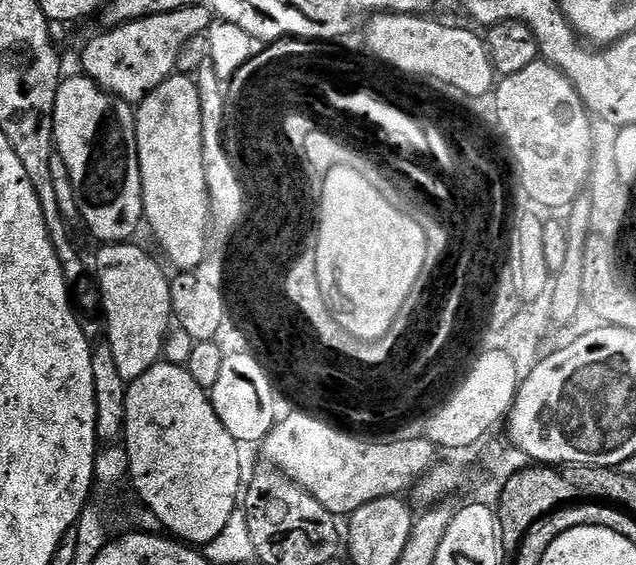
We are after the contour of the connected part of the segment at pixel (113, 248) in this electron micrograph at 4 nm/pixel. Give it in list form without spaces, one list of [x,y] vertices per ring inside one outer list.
[[[128,241],[125,243],[109,243],[100,246],[99,252],[95,255],[95,267],[99,270],[99,291],[103,294],[103,311],[107,314],[107,335],[105,335],[105,341],[113,349],[113,358],[115,364],[117,364],[118,372],[121,373],[121,377],[126,381],[141,377],[141,373],[149,373],[149,369],[153,369],[155,363],[160,362],[164,358],[163,355],[163,342],[167,339],[167,330],[173,327],[173,316],[171,311],[170,301],[170,287],[171,279],[169,275],[163,272],[163,267],[146,251],[143,247],[138,247],[138,242]]]

